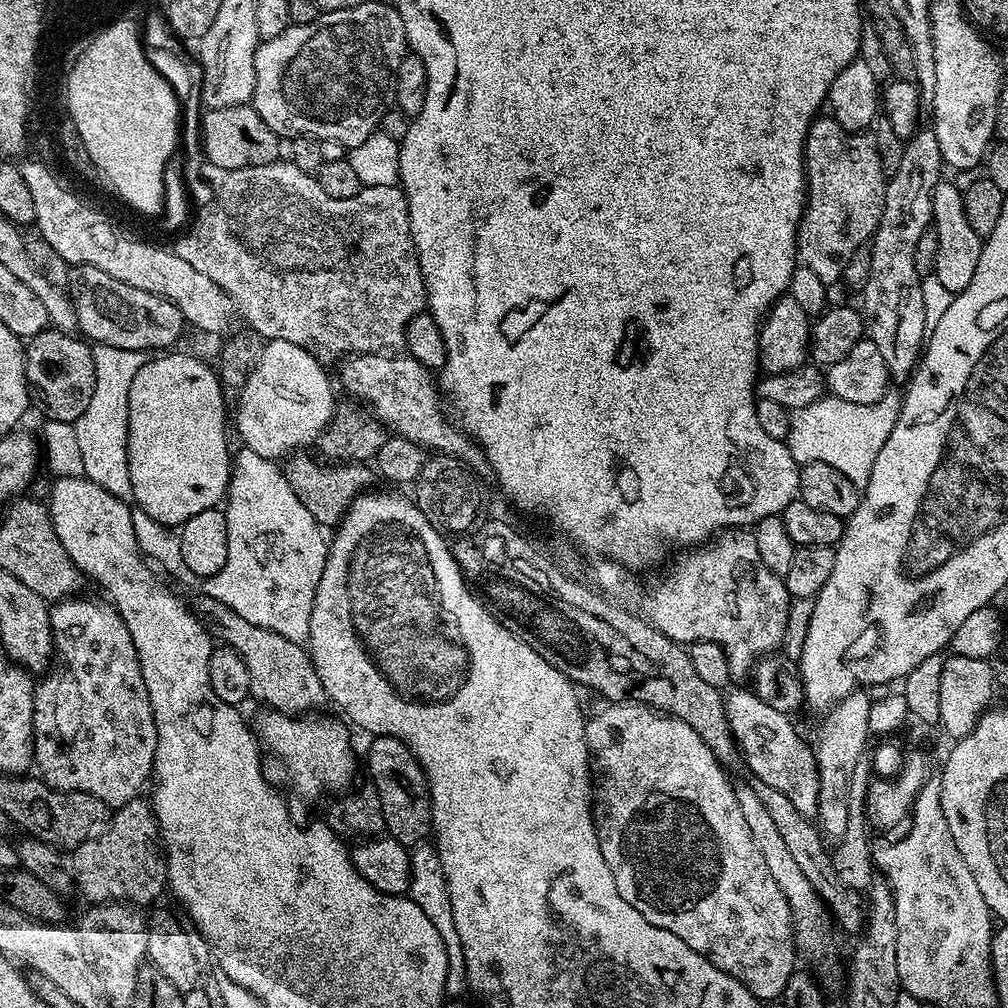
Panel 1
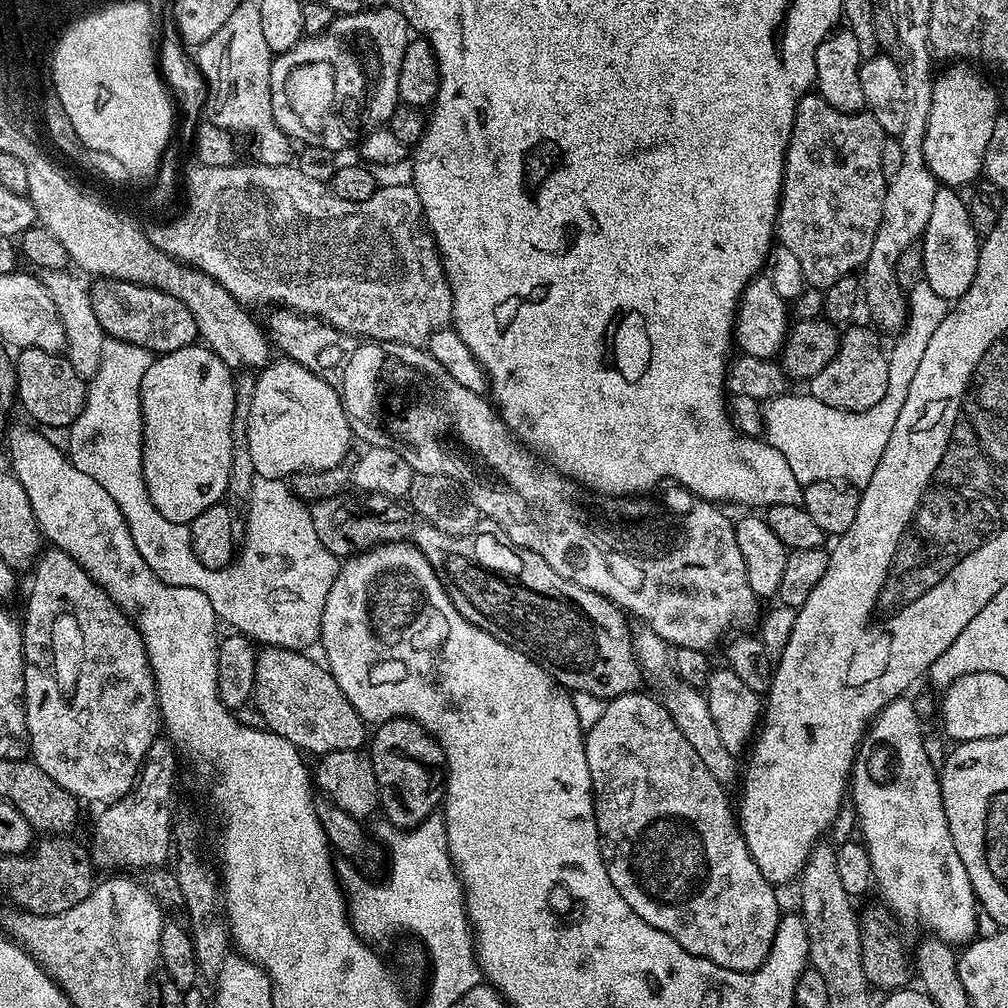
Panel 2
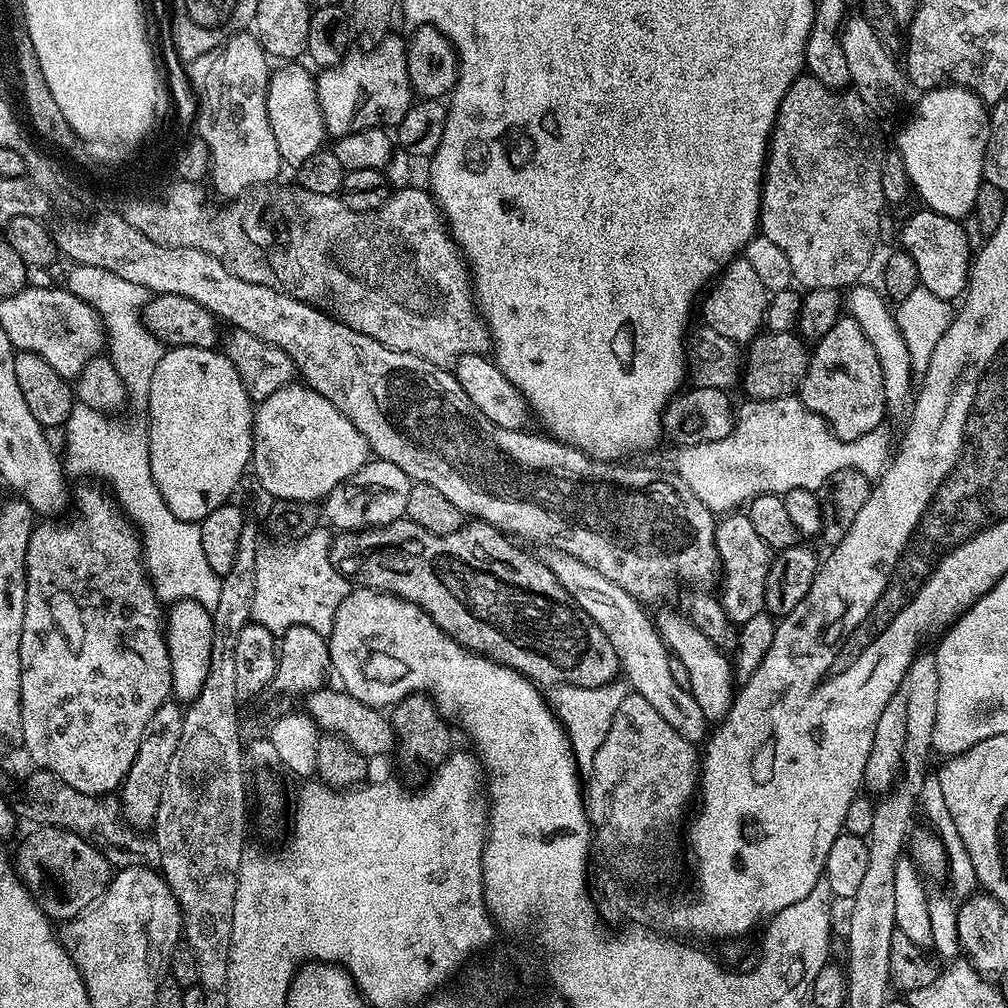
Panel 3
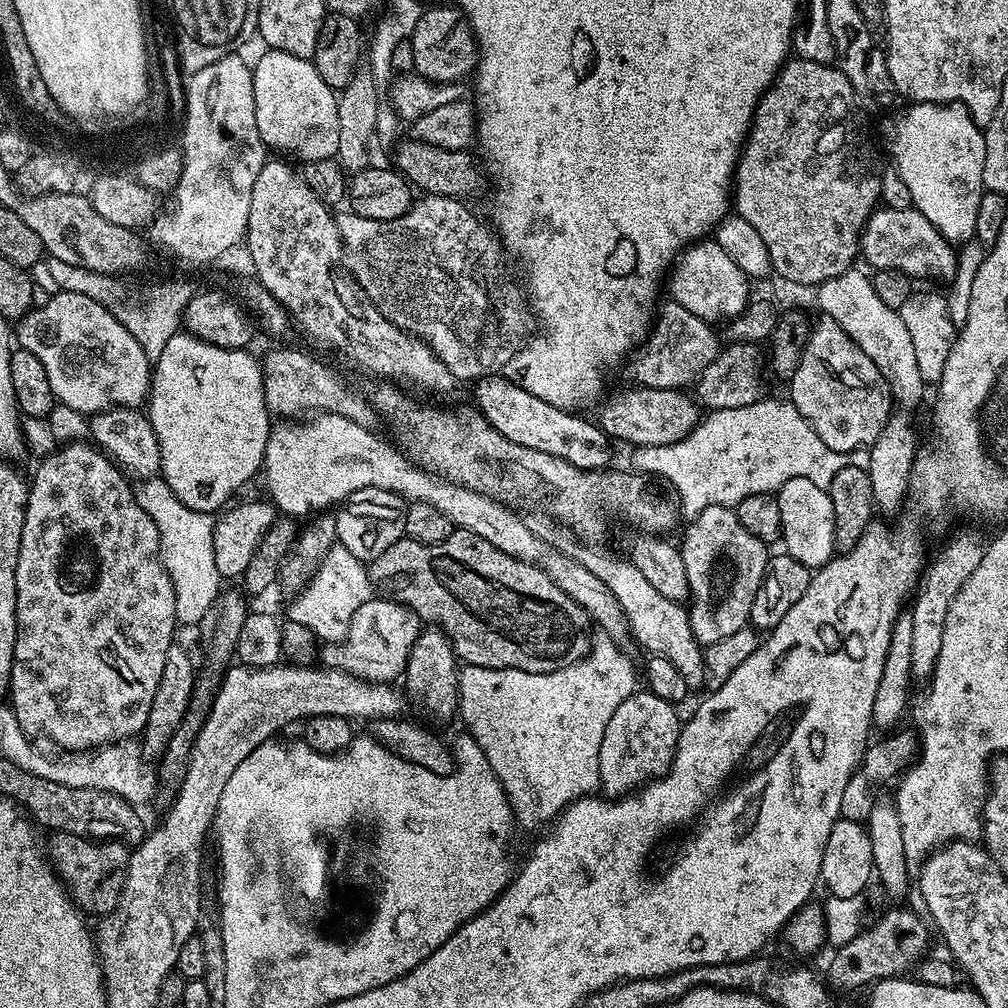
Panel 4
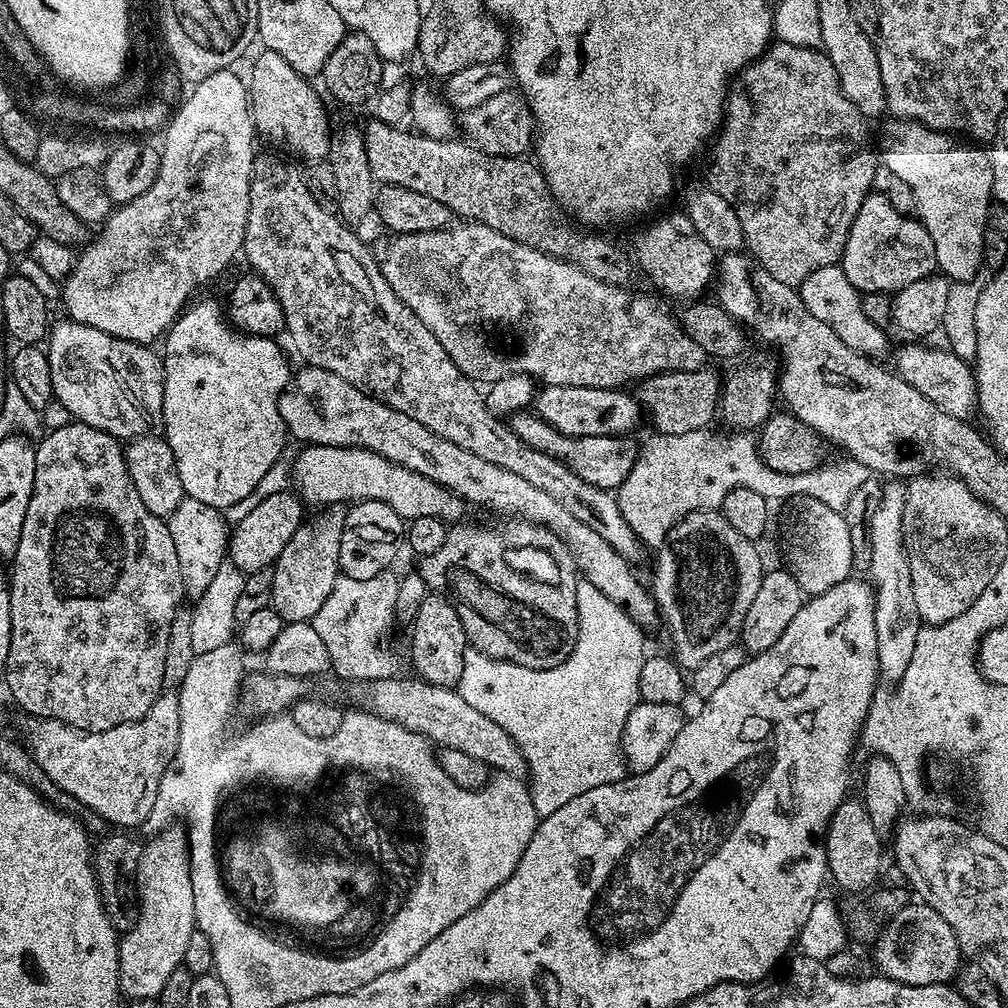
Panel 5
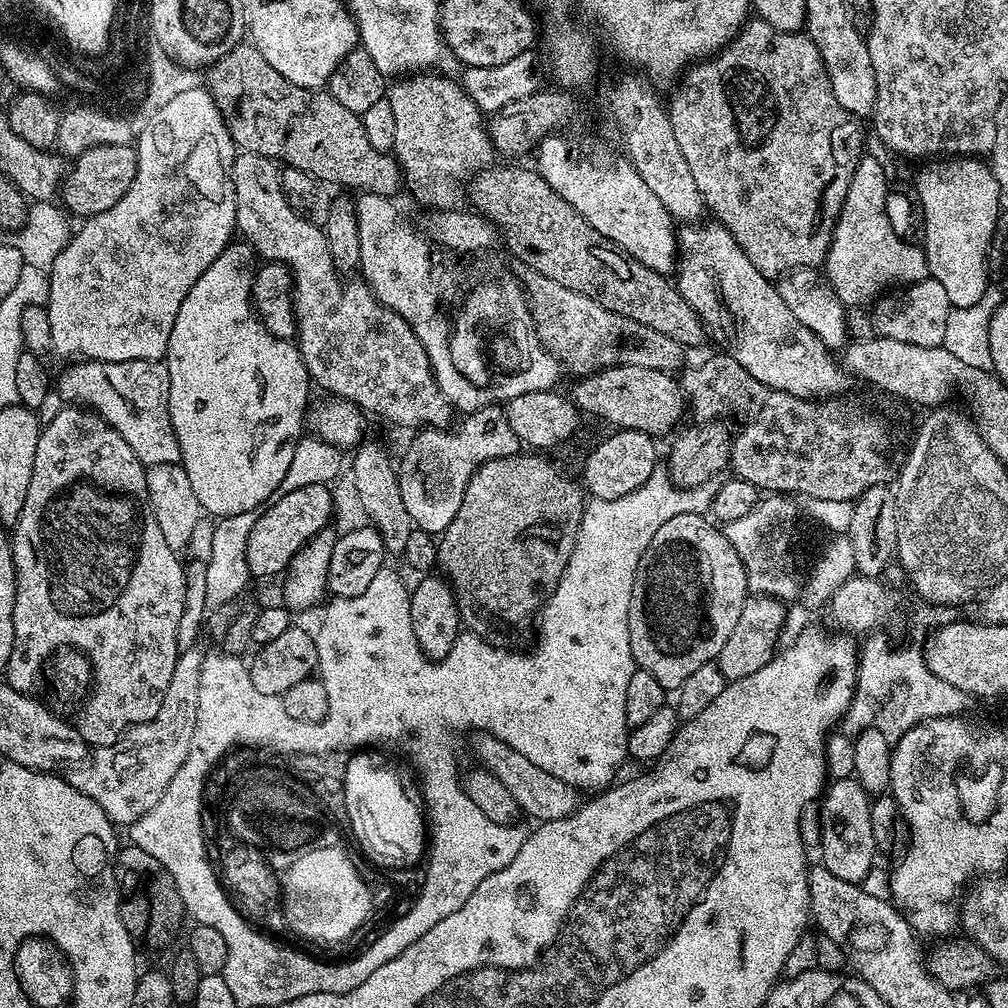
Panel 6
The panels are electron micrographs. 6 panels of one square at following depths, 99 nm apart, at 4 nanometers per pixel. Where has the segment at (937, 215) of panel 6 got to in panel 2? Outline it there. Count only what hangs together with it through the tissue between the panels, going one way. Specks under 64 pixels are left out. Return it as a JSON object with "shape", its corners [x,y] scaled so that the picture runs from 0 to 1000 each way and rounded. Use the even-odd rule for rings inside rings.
{"shape":[[[948,62],[928,76],[923,121],[919,121],[919,165],[923,165],[930,181],[949,188],[975,172],[978,144],[982,142],[982,132],[993,110],[989,88],[983,87],[967,69],[959,63]]]}

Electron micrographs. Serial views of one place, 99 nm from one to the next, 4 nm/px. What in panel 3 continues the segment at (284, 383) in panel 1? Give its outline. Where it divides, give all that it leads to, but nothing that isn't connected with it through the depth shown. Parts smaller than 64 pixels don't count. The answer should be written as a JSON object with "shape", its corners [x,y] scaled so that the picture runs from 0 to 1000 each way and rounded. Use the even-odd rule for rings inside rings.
{"shape":[[[301,379],[285,381],[280,387],[268,391],[268,395],[253,402],[250,415],[250,458],[249,467],[254,467],[254,476],[267,488],[270,496],[295,496],[296,498],[320,497],[327,486],[339,477],[347,475],[367,455],[363,435],[336,407],[319,391],[315,391]]]}

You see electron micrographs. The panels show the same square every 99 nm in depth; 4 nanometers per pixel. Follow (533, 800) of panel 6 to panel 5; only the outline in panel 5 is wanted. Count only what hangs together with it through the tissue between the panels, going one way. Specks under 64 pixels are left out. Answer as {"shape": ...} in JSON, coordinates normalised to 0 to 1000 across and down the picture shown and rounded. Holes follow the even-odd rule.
{"shape":[[[416,673],[409,675],[366,675],[358,678],[353,687],[353,694],[358,703],[369,706],[375,712],[389,714],[408,726],[414,726],[422,734],[437,742],[458,744],[458,748],[466,748],[474,756],[483,759],[493,767],[519,771],[522,759],[519,749],[502,724],[488,716],[482,708],[476,708],[456,690],[452,683],[439,683],[424,679]]]}

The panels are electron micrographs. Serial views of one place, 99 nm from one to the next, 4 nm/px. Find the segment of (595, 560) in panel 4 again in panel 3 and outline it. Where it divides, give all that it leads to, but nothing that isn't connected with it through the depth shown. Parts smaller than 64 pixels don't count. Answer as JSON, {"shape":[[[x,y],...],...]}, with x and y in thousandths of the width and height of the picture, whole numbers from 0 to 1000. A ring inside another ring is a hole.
{"shape":[[[671,607],[650,608],[649,618],[652,626],[655,627],[657,637],[663,642],[664,648],[681,661],[681,670],[685,677],[681,680],[684,687],[687,688],[688,696],[692,696],[696,708],[703,716],[713,716],[717,714],[719,708],[724,704],[726,691],[728,689],[728,659],[725,654],[722,655],[719,648],[692,621],[688,621],[682,610]]]}

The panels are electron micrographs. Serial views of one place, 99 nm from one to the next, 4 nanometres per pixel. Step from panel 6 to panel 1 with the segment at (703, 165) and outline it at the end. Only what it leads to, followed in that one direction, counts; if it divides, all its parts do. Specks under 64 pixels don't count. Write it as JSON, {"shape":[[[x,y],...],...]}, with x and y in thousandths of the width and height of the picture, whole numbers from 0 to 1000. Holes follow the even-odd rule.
{"shape":[[[814,114],[807,119],[798,138],[798,174],[800,197],[798,211],[794,214],[794,223],[790,229],[790,252],[793,261],[808,268],[808,272],[812,272],[812,276],[815,276],[820,284],[836,275],[839,260],[847,256],[847,248],[858,245],[864,239],[875,216],[881,185],[871,149],[868,148],[867,135],[861,131],[840,131],[831,125],[824,114]]]}

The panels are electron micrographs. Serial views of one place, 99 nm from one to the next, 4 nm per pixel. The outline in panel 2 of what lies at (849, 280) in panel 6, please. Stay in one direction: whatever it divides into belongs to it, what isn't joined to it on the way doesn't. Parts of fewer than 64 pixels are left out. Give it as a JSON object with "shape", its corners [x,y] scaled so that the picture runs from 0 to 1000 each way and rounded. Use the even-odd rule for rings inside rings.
{"shape":[[[939,185],[930,186],[927,192],[927,208],[923,208],[923,220],[919,220],[919,228],[915,235],[917,259],[919,260],[918,279],[923,288],[947,300],[962,288],[962,280],[966,280],[966,272],[970,272],[970,256],[972,255],[973,235],[968,233],[962,220],[960,198],[952,195],[949,188]]]}

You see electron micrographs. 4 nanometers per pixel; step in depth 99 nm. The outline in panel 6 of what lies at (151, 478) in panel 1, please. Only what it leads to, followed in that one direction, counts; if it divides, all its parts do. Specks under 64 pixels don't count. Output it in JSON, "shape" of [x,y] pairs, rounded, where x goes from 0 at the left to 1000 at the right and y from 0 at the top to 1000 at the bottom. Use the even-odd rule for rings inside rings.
{"shape":[[[231,240],[223,244],[220,252],[216,252],[216,256],[208,260],[204,272],[200,272],[200,276],[192,280],[188,292],[185,292],[181,308],[177,308],[177,315],[173,315],[173,327],[169,327],[165,354],[169,371],[169,419],[177,435],[179,459],[182,460],[185,470],[188,470],[188,482],[192,482],[192,490],[196,490],[199,505],[210,514],[254,508],[259,502],[265,501],[275,491],[291,457],[293,442],[304,429],[304,410],[308,404],[308,396],[306,397],[308,374],[302,356],[298,353],[297,344],[290,337],[281,337],[268,331],[268,327],[250,305],[250,277],[254,275],[255,262],[254,249],[246,241]]]}

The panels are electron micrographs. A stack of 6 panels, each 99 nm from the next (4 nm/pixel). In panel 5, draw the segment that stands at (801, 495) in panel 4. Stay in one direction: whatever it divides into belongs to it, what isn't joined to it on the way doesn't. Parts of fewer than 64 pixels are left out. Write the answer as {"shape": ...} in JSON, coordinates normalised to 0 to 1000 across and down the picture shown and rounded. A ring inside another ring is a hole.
{"shape":[[[803,492],[787,493],[782,503],[778,518],[778,560],[799,590],[817,588],[842,574],[847,558],[840,513],[832,505],[819,502],[814,495]]]}

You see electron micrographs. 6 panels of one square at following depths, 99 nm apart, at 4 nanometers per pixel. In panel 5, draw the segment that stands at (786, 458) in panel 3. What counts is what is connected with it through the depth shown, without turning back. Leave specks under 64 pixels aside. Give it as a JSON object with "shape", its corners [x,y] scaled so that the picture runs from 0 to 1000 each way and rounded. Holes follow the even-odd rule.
{"shape":[[[693,425],[683,431],[647,431],[643,441],[634,445],[629,466],[613,485],[617,510],[632,532],[662,533],[683,509],[713,505],[720,490],[729,484],[752,486],[752,490],[764,498],[782,498],[787,493],[803,492],[833,506],[838,503],[847,482],[859,472],[859,465],[848,458],[787,472],[776,470],[758,457],[749,432],[738,427],[706,428]]]}

